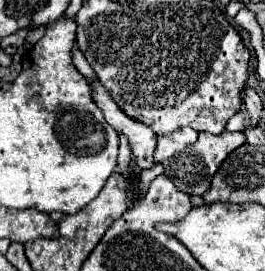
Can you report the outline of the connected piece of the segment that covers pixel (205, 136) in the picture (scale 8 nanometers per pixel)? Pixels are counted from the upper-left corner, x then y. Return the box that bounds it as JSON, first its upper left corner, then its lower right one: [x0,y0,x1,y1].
[163,132,245,194]

